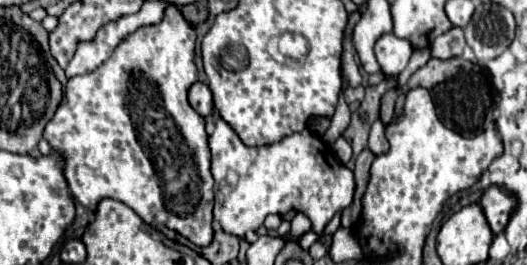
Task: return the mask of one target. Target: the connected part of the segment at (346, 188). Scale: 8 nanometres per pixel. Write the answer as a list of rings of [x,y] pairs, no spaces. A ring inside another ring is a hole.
[[[217,119],[215,131],[209,137],[209,147],[215,185],[219,185],[219,189],[225,189],[223,203],[215,205],[215,219],[221,223],[223,231],[231,235],[245,237],[249,229],[255,231],[257,227],[261,227],[267,215],[285,215],[289,211],[305,213],[311,219],[313,229],[319,233],[335,213],[341,213],[353,203],[353,171],[337,163],[329,145],[325,145],[309,129],[283,137],[275,145],[247,147],[225,121]],[[229,171],[235,171],[239,175],[235,185],[225,183]]]

